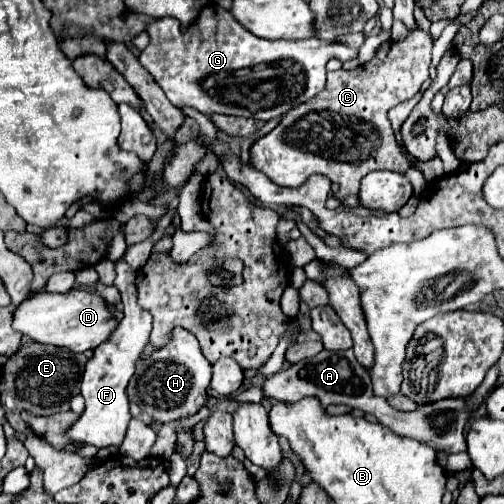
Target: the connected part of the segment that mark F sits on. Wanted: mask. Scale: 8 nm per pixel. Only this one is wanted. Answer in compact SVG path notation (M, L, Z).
M119 260L115 264L117 278L115 286L121 292L121 302L123 302L123 320L119 322L119 328L111 334L111 338L95 348L91 360L85 366L83 380L81 380L81 396L85 398L85 412L81 418L69 428L69 438L93 444L97 448L105 446L119 446L125 438L127 424L131 420L129 412L129 398L127 398L127 384L131 376L135 374L135 364L141 360L141 354L145 346L149 344L149 334L151 334L151 314L137 304L137 288L135 288L135 270L125 262Z

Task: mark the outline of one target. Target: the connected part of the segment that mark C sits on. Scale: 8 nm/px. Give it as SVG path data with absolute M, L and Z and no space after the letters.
M415 30L401 42L383 44L371 62L351 72L327 72L327 86L319 96L289 110L275 130L251 146L251 166L287 188L299 188L311 174L323 174L337 184L337 200L359 194L359 180L373 170L405 172L409 162L395 142L387 112L421 90L429 78L431 46L431 36Z

